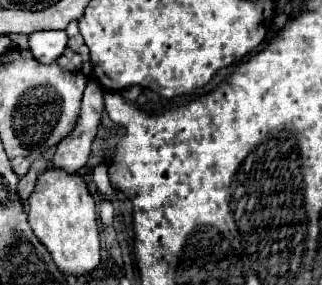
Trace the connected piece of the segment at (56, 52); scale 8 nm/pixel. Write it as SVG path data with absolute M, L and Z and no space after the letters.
M45 30L45 32L35 32L29 36L29 50L35 56L35 60L43 64L51 64L57 60L67 48L67 34Z

